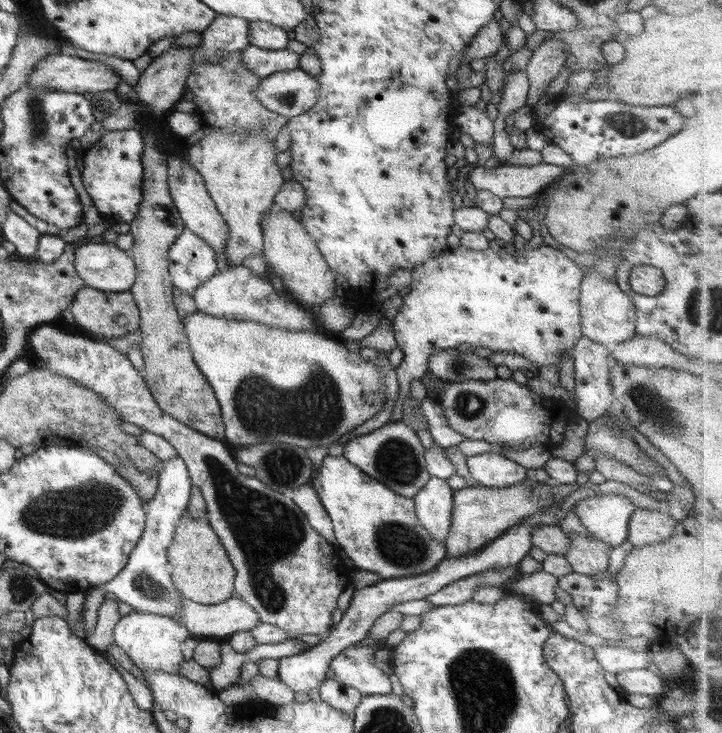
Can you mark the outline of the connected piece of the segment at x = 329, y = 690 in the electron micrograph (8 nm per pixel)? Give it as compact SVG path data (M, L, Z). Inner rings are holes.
M324 679L320 683L320 698L326 704L332 705L332 708L345 712L354 716L356 707L362 700L362 693L356 688L352 688L347 684L342 684L340 681L335 679Z

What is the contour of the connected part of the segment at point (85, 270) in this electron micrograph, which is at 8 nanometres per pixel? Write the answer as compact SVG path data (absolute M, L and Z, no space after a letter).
M81 243L75 250L75 272L86 286L104 292L126 292L136 278L135 263L110 243Z

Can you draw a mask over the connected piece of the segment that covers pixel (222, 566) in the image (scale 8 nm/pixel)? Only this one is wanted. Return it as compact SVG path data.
M186 512L178 521L173 544L167 551L168 564L174 568L171 575L174 586L187 600L212 605L221 604L236 596L236 570L208 521L191 518L189 512Z

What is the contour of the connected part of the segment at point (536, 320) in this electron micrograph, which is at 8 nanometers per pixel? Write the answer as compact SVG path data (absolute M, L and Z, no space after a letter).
M542 245L539 248L530 248L528 246L523 252L519 252L516 249L512 253L508 252L503 247L500 252L496 252L490 248L486 250L472 250L470 248L464 248L464 246L459 246L457 248L446 248L446 250L442 248L440 252L436 252L436 256L430 256L425 264L419 265L416 269L412 270L413 281L408 289L402 292L403 304L394 319L391 321L392 327L394 327L395 330L394 338L396 339L396 344L403 351L404 358L400 366L395 370L399 380L400 392L398 394L398 400L396 400L393 407L390 421L401 421L403 415L403 403L406 396L410 393L410 383L412 382L412 378L416 377L417 379L421 379L424 374L428 374L430 356L441 350L455 349L460 344L470 344L472 348L476 348L476 350L484 352L485 354L495 352L516 353L520 356L524 356L524 358L528 358L528 360L533 362L538 368L546 365L556 365L556 367L560 368L561 356L564 353L570 353L574 344L583 337L579 298L581 293L581 281L585 274L586 271L582 266L568 258L566 254L547 245Z

